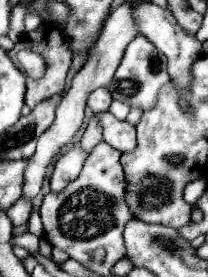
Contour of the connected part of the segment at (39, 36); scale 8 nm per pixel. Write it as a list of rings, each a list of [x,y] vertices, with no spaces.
[[[42,25],[40,29],[32,31],[26,41],[16,43],[16,53],[20,49],[30,49],[46,57],[46,73],[40,79],[26,79],[26,105],[34,109],[38,103],[54,95],[62,95],[66,73],[72,61],[72,53],[66,47],[62,35],[54,27]]]

